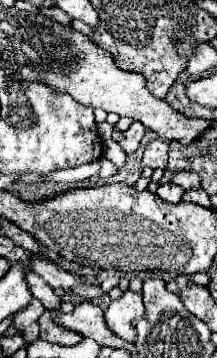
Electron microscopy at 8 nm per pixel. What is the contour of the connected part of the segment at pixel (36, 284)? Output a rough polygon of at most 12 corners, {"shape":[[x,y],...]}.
{"shape":[[25,270],[29,292],[47,310],[57,310],[61,300],[41,276]]}

